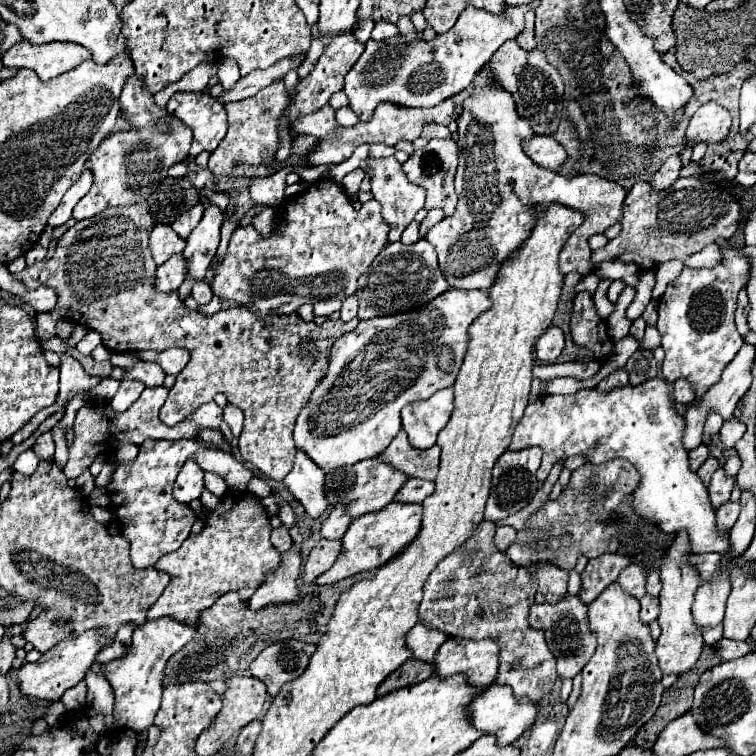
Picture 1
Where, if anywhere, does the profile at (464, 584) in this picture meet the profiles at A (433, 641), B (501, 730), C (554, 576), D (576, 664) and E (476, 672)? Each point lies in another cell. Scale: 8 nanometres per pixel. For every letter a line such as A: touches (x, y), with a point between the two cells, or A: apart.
A: touches (433, 628)
B: touches (514, 695)
C: touches (534, 578)
D: touches (545, 640)
E: touches (480, 641)

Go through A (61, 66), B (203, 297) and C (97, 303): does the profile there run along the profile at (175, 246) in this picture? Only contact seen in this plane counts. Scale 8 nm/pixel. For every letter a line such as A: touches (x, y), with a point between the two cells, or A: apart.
A: apart
B: apart
C: touches (149, 248)

